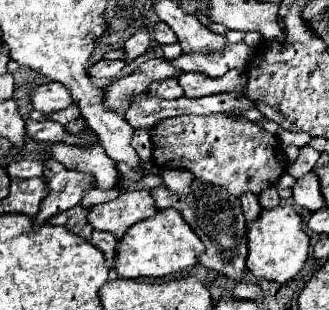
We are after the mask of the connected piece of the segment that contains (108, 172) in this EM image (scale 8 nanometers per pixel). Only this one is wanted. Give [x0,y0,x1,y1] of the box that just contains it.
[46,143,118,189]

